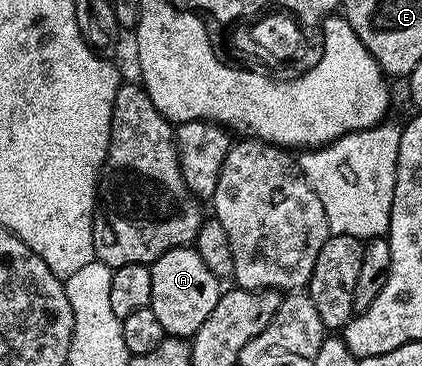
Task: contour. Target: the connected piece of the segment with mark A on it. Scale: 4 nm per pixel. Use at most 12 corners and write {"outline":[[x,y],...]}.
{"outline":[[192,247],[152,262],[150,308],[191,339],[222,292]]}

